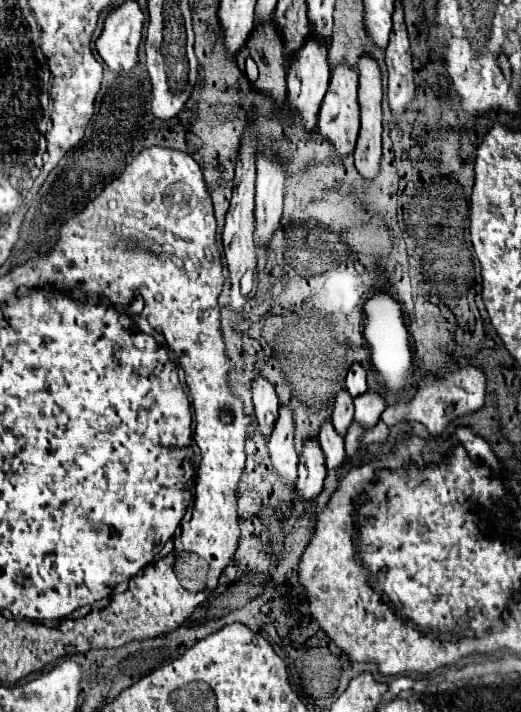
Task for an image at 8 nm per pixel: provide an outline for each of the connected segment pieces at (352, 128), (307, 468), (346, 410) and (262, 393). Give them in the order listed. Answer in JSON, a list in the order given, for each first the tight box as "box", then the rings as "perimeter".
[{"box":[319,64,359,158],"perimeter":[[[341,64],[333,70],[327,94],[323,98],[323,106],[319,112],[319,134],[335,148],[339,158],[345,158],[355,152],[355,142],[359,136],[359,102],[357,102],[359,78],[353,68]]]},{"box":[295,440,327,500],"perimeter":[[[309,440],[299,456],[299,480],[295,484],[295,496],[299,500],[315,500],[323,492],[323,482],[327,468],[323,462],[323,452],[317,440]]]},{"box":[333,390,353,436],"perimeter":[[[341,390],[337,394],[337,400],[335,400],[335,410],[333,410],[333,428],[339,436],[345,436],[351,422],[353,422],[353,414],[351,414],[351,406],[353,406],[353,398],[349,396],[347,390]]]},{"box":[253,378,279,438],"perimeter":[[[263,378],[253,380],[253,406],[259,430],[265,438],[269,438],[279,418],[279,398],[275,394],[275,388]]]}]

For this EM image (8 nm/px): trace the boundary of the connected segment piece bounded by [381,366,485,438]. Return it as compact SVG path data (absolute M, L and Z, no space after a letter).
M467 366L463 370L445 374L443 380L425 378L419 384L419 390L417 390L415 398L409 404L387 406L385 412L381 414L381 420L387 422L387 426L395 426L395 412L403 412L405 420L421 422L423 426L427 426L427 430L433 438L439 438L453 420L479 410L483 406L483 400L485 400L485 374L479 368Z

